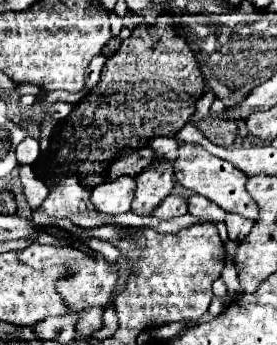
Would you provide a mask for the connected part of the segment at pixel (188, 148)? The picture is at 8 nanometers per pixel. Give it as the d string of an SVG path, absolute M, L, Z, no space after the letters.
M179 141L177 151L179 151L179 155L173 161L175 177L185 189L191 189L193 193L207 197L209 201L217 203L221 209L225 209L229 213L239 213L239 215L243 215L247 219L253 219L253 221L257 219L257 205L255 205L253 197L245 191L247 179L245 179L245 175L241 175L241 171L237 171L237 167L233 167L231 163L225 163L223 159L207 153L197 143Z

